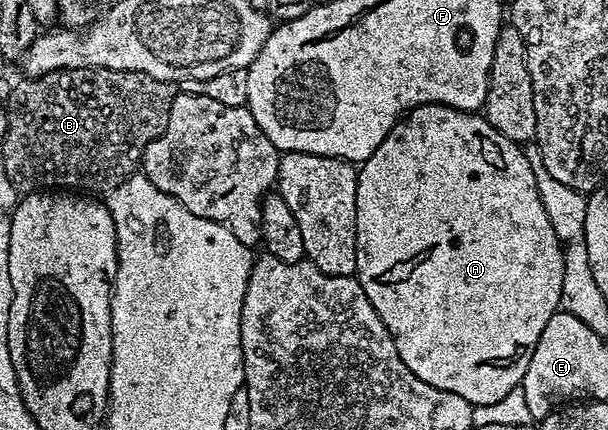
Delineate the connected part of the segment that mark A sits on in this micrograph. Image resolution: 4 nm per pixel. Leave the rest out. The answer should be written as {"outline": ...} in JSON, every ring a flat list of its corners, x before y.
{"outline":[[429,104,416,106,402,115,389,136,381,140,377,152,373,152,373,156,369,156,369,160,358,167,357,173,355,274,361,288,365,288,365,296,369,296,369,304,377,308,377,316,381,316,405,368,409,368,413,376,425,380,425,384,453,392,453,396,469,400,474,407,497,404,497,400,503,399,522,383,525,368,529,368,529,360,533,356,533,348,537,348,537,340,541,340,541,332,545,332,545,324,549,324,551,317,560,309,561,284,565,280,563,245,557,240,557,232,553,232,553,224,549,224,549,216,545,216,526,149,520,143,501,136,501,132,497,132,497,128,493,128,493,124,489,124,482,113]]}

